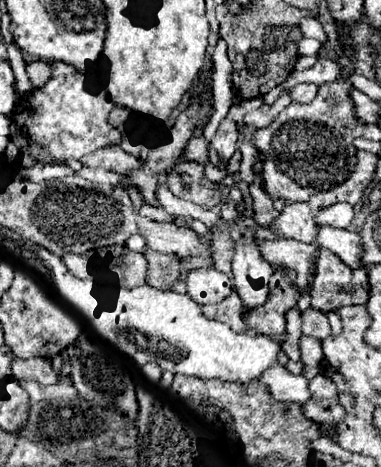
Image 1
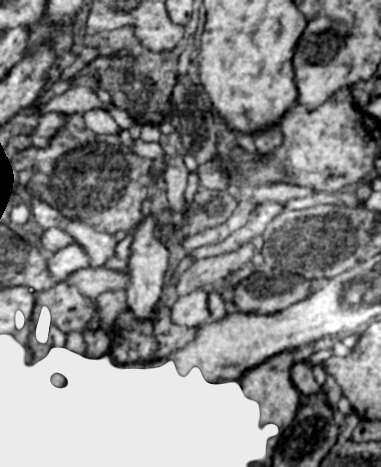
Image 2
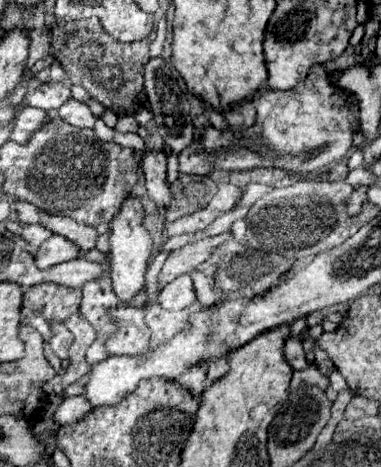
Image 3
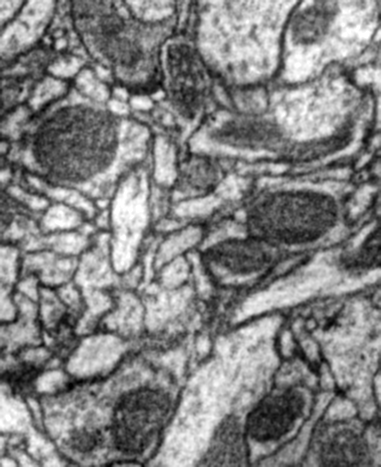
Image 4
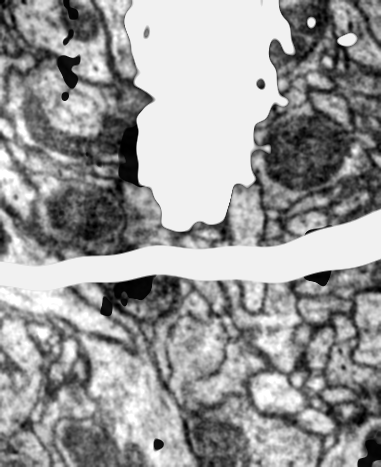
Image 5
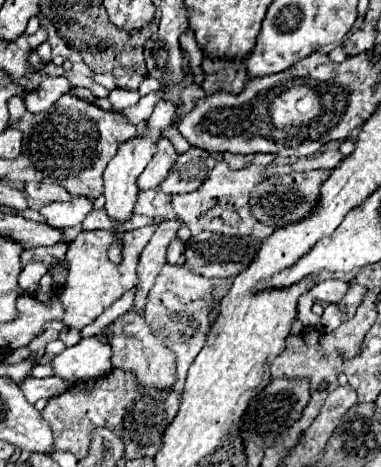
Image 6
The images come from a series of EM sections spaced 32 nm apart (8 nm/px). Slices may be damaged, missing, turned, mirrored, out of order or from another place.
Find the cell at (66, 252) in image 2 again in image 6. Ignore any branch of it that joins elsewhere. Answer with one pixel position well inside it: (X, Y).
(61, 215)

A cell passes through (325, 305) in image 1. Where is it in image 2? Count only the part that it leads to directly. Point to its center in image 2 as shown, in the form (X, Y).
(63, 305)

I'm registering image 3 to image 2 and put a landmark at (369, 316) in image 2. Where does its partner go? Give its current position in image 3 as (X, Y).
(355, 291)

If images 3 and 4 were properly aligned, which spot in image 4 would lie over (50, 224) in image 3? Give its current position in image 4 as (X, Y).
(53, 193)

